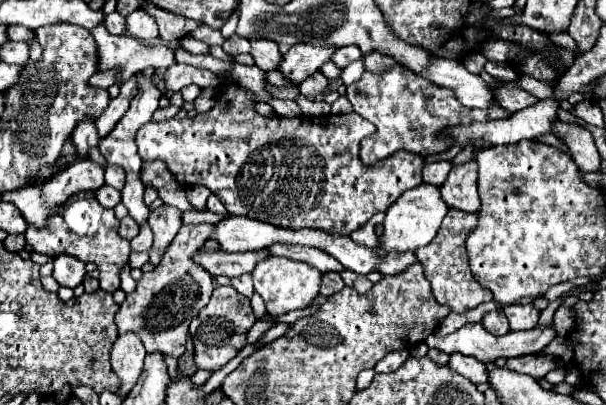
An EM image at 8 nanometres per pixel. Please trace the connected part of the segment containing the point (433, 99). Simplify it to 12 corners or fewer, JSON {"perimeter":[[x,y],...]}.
{"perimeter":[[402,65],[346,87],[376,125],[360,161],[400,149],[422,157],[454,145],[450,127],[512,115],[462,107],[454,91]]}

